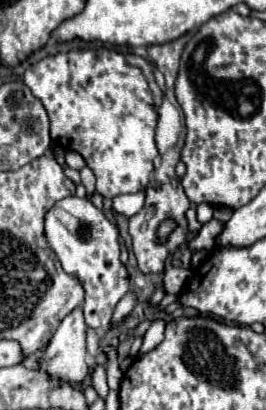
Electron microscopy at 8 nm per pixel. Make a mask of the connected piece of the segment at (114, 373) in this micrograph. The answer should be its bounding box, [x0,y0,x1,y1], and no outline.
[105,347,123,391]

